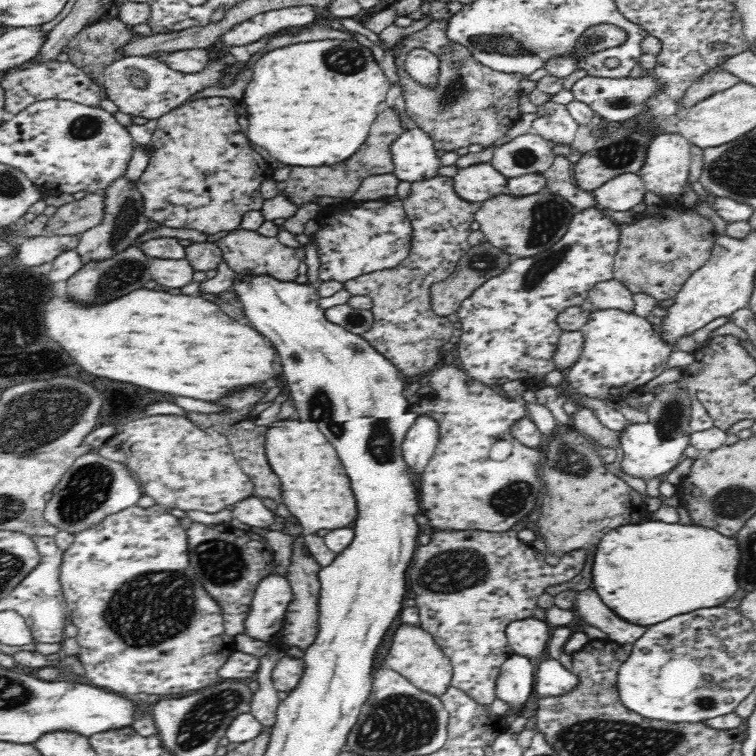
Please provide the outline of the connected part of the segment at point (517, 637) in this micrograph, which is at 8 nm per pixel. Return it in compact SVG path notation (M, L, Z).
M532 615L524 620L514 620L506 629L509 647L513 655L540 662L546 654L550 638L550 624Z

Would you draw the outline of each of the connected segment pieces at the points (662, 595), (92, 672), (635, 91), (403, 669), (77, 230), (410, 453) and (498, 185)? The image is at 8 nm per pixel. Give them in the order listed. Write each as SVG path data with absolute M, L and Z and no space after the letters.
M643 522L606 532L594 556L594 588L618 616L649 627L692 610L718 607L736 594L740 554L732 537L700 525Z
M155 505L152 508L139 508L134 506L124 511L108 516L90 528L75 532L72 544L63 551L60 567L60 582L63 595L69 608L68 622L78 627L75 636L80 645L77 656L86 670L85 675L90 684L106 691L120 692L120 694L160 694L160 696L181 696L190 694L220 682L219 670L228 656L237 651L235 637L226 636L222 607L216 599L212 598L204 586L196 580L196 574L190 568L187 534L176 516L168 514L166 508Z
M586 75L576 81L572 93L576 100L580 100L592 107L608 121L626 120L632 116L638 116L643 111L643 102L657 89L651 76L637 79L624 78L600 78Z
M402 623L394 632L392 646L385 657L385 667L399 672L424 692L440 696L450 684L453 666L434 640L420 625Z
M92 192L82 199L59 206L47 218L45 233L54 236L79 236L103 219L102 192Z
M422 414L416 417L414 424L408 430L407 438L401 447L410 471L417 476L426 468L438 444L438 422L430 415Z
M487 162L458 169L453 177L453 185L460 198L471 203L483 203L492 197L508 193L508 179L491 162Z

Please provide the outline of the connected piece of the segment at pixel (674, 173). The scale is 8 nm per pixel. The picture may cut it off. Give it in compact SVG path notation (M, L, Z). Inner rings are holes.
M680 133L652 134L640 172L647 190L675 196L682 192L690 172L690 143Z

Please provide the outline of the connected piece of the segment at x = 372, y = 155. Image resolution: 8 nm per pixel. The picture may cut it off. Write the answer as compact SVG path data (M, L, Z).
M390 107L386 108L386 112L382 112L378 116L378 120L372 124L370 136L368 136L366 144L360 148L360 152L356 152L354 156L350 156L348 160L344 160L340 164L332 164L332 166L324 166L324 168L292 167L288 180L285 182L284 195L292 203L298 205L298 208L305 202L315 202L315 198L319 196L336 196L336 198L348 199L367 176L394 172L390 145L397 136L400 136L402 131L397 111Z

